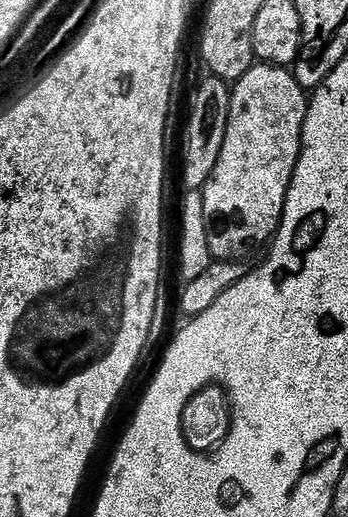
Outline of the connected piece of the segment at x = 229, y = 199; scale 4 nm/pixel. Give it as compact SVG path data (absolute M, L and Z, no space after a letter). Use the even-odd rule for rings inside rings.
M255 64L232 87L223 152L219 152L219 164L215 164L215 172L211 172L204 190L200 191L207 244L216 261L245 260L256 246L264 247L276 234L285 211L289 185L301 155L301 137L308 107L307 91L295 80L293 73L279 66Z

